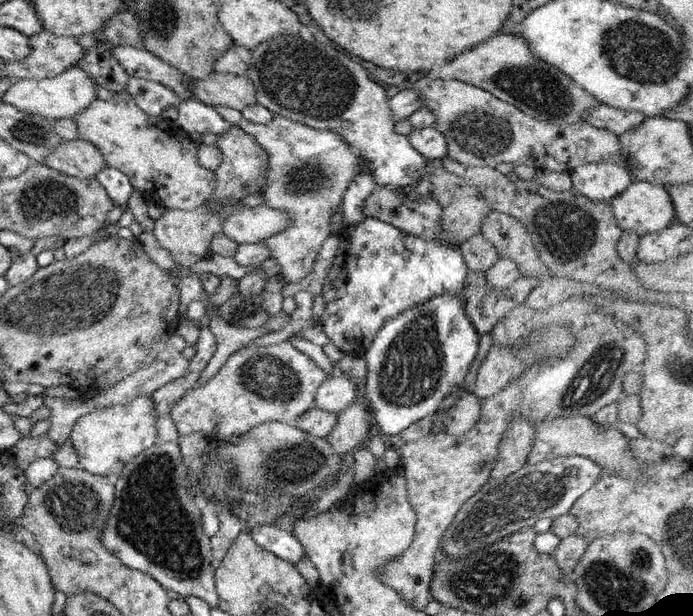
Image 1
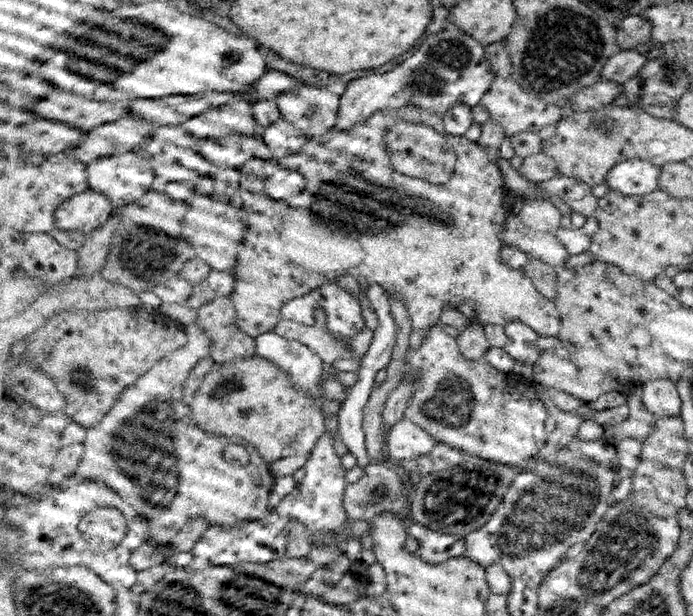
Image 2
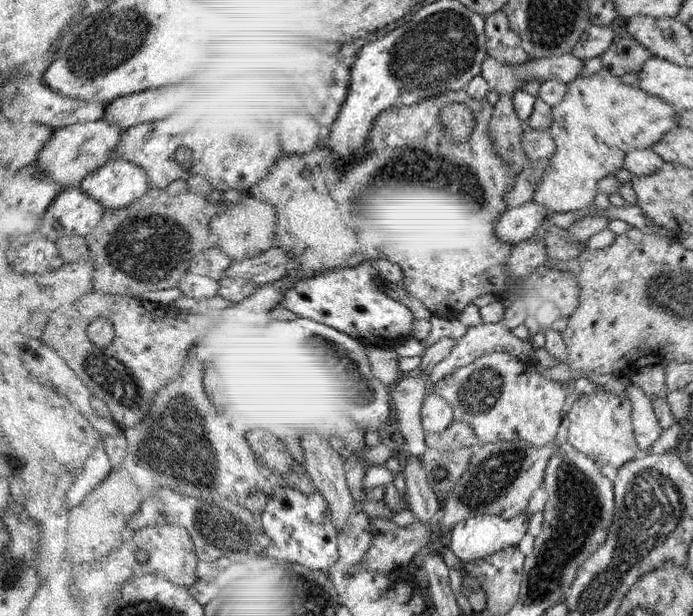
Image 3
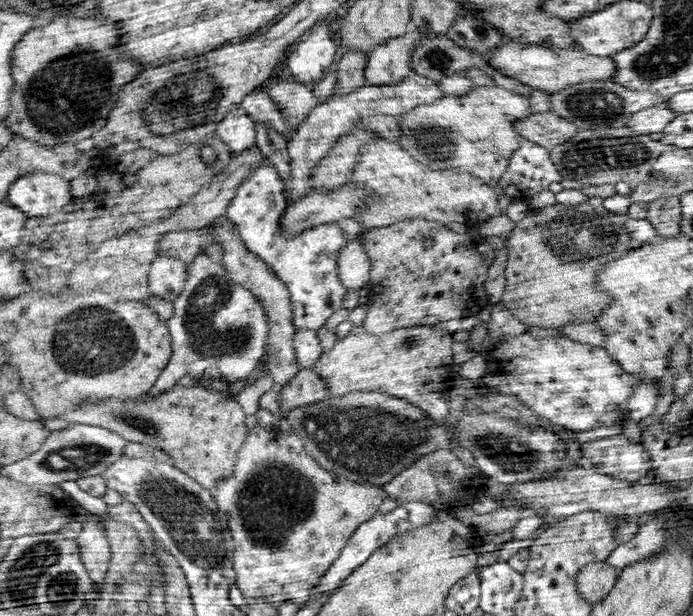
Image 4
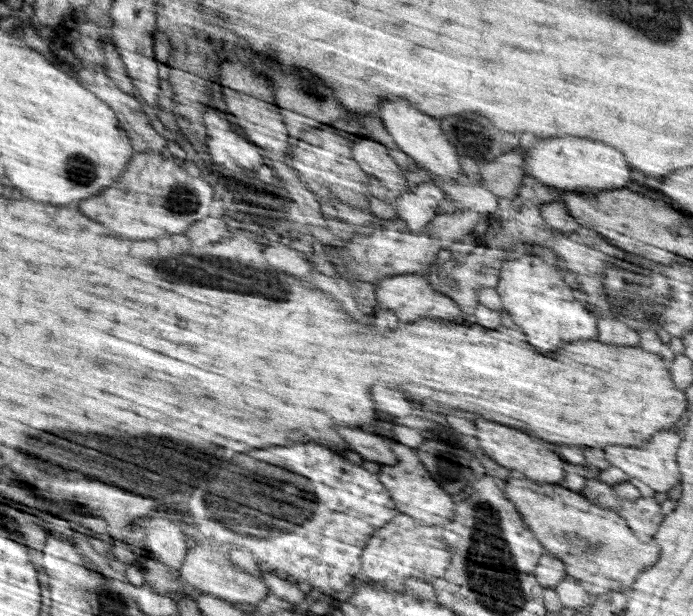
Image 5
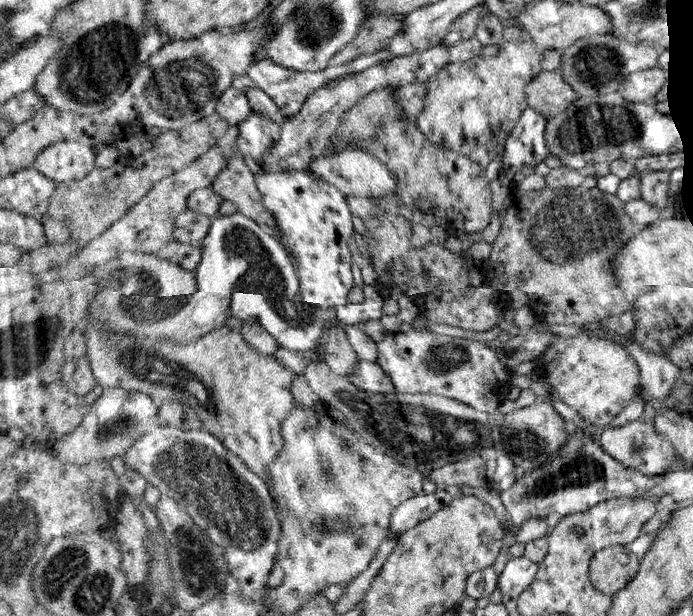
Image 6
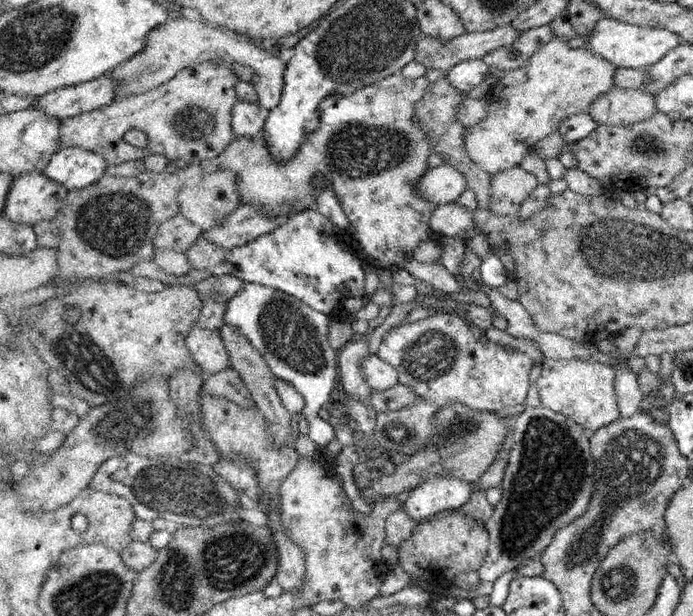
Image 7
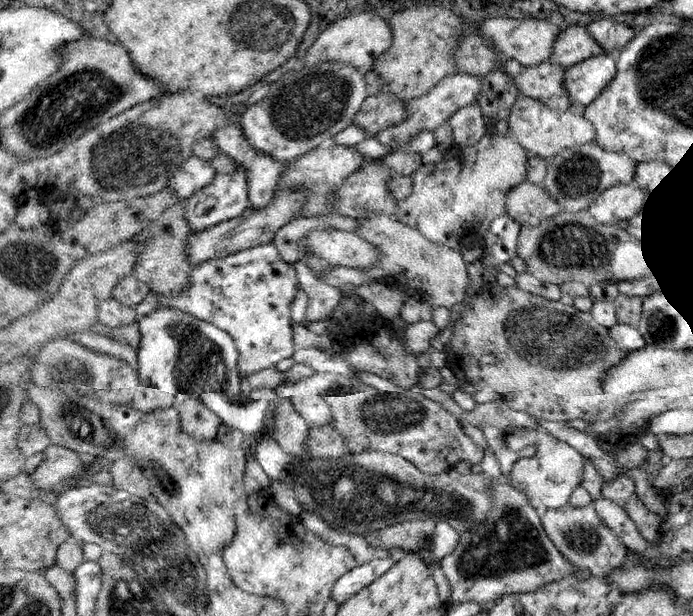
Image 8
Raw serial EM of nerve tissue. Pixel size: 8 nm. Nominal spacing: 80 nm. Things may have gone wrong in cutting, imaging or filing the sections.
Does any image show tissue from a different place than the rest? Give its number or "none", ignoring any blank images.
5

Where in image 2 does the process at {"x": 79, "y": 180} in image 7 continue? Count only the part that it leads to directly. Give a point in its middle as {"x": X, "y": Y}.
{"x": 127, "y": 179}

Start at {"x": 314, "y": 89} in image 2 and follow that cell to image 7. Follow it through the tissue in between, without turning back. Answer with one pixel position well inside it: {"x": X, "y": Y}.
{"x": 179, "y": 44}

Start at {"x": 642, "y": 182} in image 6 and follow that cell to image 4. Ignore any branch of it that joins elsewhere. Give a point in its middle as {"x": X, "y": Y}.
{"x": 664, "y": 214}

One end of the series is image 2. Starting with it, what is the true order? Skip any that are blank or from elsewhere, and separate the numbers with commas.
2, 3, 7, 1, 8, 6, 4

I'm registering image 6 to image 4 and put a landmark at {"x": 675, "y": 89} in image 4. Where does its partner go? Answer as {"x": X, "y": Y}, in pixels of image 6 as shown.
{"x": 659, "y": 47}

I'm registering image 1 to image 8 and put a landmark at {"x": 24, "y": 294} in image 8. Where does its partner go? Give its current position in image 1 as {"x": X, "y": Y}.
{"x": 574, "y": 257}

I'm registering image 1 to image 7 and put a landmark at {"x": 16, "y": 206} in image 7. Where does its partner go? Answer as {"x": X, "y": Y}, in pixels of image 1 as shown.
{"x": 659, "y": 208}

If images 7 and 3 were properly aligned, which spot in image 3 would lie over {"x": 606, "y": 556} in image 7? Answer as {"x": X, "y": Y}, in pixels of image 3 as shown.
{"x": 630, "y": 599}

